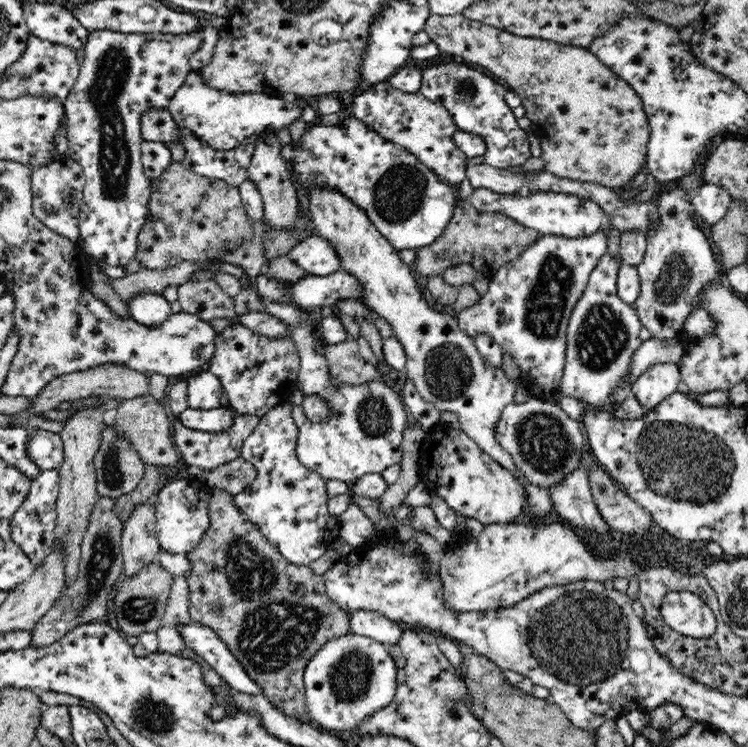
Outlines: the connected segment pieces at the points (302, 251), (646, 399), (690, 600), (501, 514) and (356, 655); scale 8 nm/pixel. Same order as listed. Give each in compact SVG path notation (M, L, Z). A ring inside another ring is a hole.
M318 234L304 238L287 255L308 275L325 277L342 270L336 249Z
M654 364L631 384L632 395L646 411L654 409L681 390L681 374L677 364Z
M668 592L659 606L662 619L676 632L694 637L706 638L715 633L717 617L709 604L693 592Z
M438 424L432 430L430 440L433 446L426 481L433 493L445 500L450 508L483 525L512 523L516 516L523 514L526 491L522 482L498 465L462 430Z
M354 634L330 639L309 660L303 672L305 703L321 730L356 730L366 716L386 708L397 688L397 666L374 639Z

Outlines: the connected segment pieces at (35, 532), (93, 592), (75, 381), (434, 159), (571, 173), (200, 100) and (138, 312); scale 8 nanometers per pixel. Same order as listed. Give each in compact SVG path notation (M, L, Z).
M41 471L31 482L28 496L10 518L12 540L22 548L22 551L26 552L35 567L42 564L51 552L57 523L57 498L60 484L61 479L57 471Z
M99 497L89 516L89 524L81 545L82 556L78 566L78 576L70 586L63 590L63 595L54 606L35 624L30 631L30 646L48 646L68 634L79 624L94 621L105 621L108 610L108 598L114 584L120 580L122 568L121 537L123 534L122 519L114 509L116 499Z
M98 364L96 368L76 371L70 374L63 374L49 382L36 398L31 398L32 406L28 408L30 414L40 417L43 413L58 409L64 401L79 401L92 396L129 400L135 397L147 396L151 394L150 381L145 373L136 372L131 368L120 364Z
M390 83L372 85L352 99L352 116L372 127L380 136L404 147L420 162L429 166L442 180L455 186L466 180L466 160L469 158L454 145L454 132L458 125L454 123L448 109L440 103L428 100L419 90L405 93Z
M431 13L431 15L428 16L428 20L426 20L426 24L423 29L428 33L431 41L438 45L440 53L448 53L456 60L462 58L462 62L464 64L484 70L486 74L500 82L503 82L508 89L511 89L518 94L521 98L522 105L525 108L525 115L531 120L533 131L540 139L541 158L544 160L545 169L552 173L552 175L556 175L563 179L594 182L608 188L616 188L616 186L624 186L624 184L630 182L630 178L632 178L632 176L636 176L641 171L645 171L647 142L650 136L650 127L641 96L622 77L616 75L614 71L604 65L588 49L572 45L564 46L552 40L518 36L505 31L504 29L499 29L490 25L482 24L478 21L470 20L463 14L440 16Z
M192 69L189 74L186 75L182 86L175 92L168 109L179 128L194 133L198 138L207 142L213 149L232 150L232 148L236 148L238 144L244 142L244 139L247 139L253 134L279 134L281 128L289 126L302 116L302 101L304 101L304 103L310 103L314 100L308 97L286 99L280 96L270 97L260 93L228 93L226 91L218 91L218 89L208 87L208 84L204 85L202 73Z
M147 290L136 294L127 304L131 318L147 327L158 327L172 314L170 302L163 295Z

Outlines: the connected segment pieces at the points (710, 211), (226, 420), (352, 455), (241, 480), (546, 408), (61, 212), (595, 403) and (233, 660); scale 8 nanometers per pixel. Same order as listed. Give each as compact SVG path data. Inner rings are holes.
M704 183L699 187L690 192L690 206L699 225L711 228L728 212L732 197L716 184Z
M225 407L211 410L186 408L180 412L180 423L183 427L201 432L222 432L235 423L236 413Z
M259 298L259 300L265 306L266 312L275 316L284 324L287 324L289 328L289 336L295 342L301 360L298 372L298 390L302 391L305 397L311 395L320 396L327 402L327 406L331 410L331 414L327 420L314 423L305 416L301 406L293 408L291 416L299 429L296 448L299 462L309 470L316 472L324 480L339 480L349 485L366 474L382 474L386 468L400 465L403 455L403 451L401 450L402 440L404 440L404 431L406 430L406 426L408 426L410 415L402 400L400 400L398 393L394 392L392 387L388 386L381 379L370 380L366 384L336 385L331 381L326 357L316 353L309 313L298 309L298 307L272 302L271 300L267 300L267 298Z
M241 456L234 462L218 466L212 470L203 470L188 465L188 472L191 478L206 483L210 488L224 489L233 495L248 488L257 476L254 466L248 460L242 459Z
M535 397L523 404L508 404L496 426L495 436L502 449L510 453L525 480L547 489L584 466L583 454L588 452L588 441L578 422L569 418L558 404L548 404Z
M63 157L34 169L31 174L31 191L33 192L33 213L50 230L57 232L80 245L80 229L78 216L80 205L83 204L83 190L86 177L80 163L68 157Z
M605 253L598 260L598 266L594 268L588 278L584 294L578 299L572 314L570 314L570 320L568 320L566 364L564 364L562 380L560 380L560 391L563 392L563 395L588 402L588 406L594 408L606 409L610 406L612 392L628 378L632 356L643 342L640 339L642 325L639 316L636 314L636 309L625 303L617 293L617 274L621 264L622 260L620 258L612 257L608 253Z
M192 622L175 629L181 634L186 647L200 655L231 689L250 695L261 694L261 688L248 677L242 663L213 628Z

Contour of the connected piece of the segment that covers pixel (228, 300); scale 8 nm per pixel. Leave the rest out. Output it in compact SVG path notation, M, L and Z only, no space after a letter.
M214 279L188 281L178 287L181 310L210 322L214 318L236 318L234 298L228 296Z

